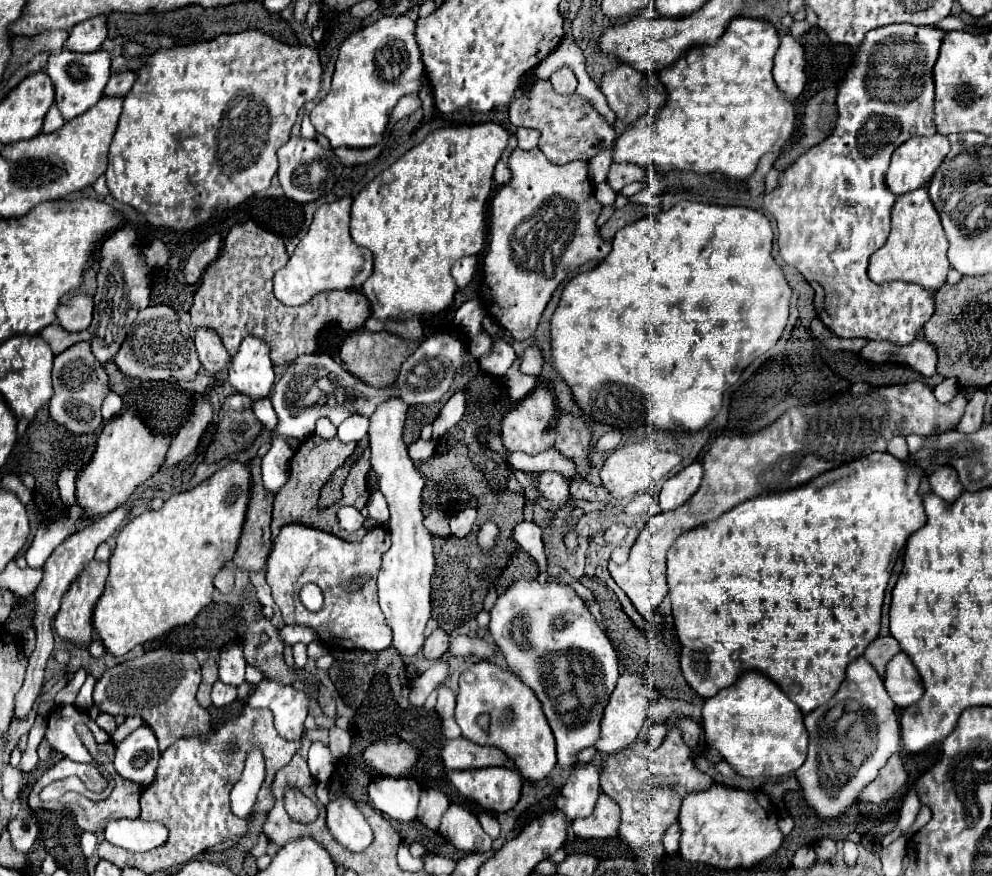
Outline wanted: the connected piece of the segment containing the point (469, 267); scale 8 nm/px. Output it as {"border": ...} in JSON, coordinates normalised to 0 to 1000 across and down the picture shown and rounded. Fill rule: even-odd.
{"border":[[[471,293],[471,296],[463,296],[457,307],[455,314],[461,323],[461,332],[469,332],[471,325],[477,321],[477,314],[481,309],[481,293]]]}

